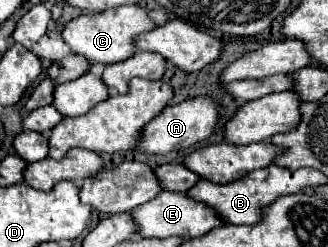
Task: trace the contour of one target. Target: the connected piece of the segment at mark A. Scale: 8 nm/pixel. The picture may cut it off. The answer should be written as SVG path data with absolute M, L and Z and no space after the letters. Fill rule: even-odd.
M196 97L196 99L188 99L184 103L166 107L160 115L156 115L156 119L152 119L146 127L142 127L140 139L134 147L134 151L164 155L170 151L188 149L190 145L206 139L212 133L216 121L218 121L218 105L208 97Z

